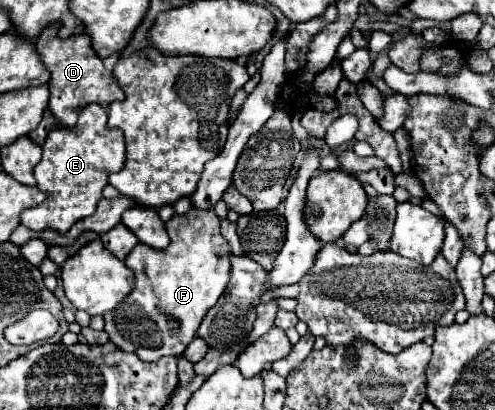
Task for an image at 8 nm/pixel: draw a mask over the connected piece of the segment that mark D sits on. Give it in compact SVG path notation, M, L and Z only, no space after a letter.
M48 26L36 38L36 48L38 48L42 62L46 64L46 68L52 74L50 82L48 82L48 86L50 86L50 110L60 120L62 126L74 126L82 108L92 104L92 102L110 104L114 100L124 98L124 90L118 86L112 72L108 72L104 68L102 60L98 58L98 54L94 54L94 48L92 48L88 34L80 32L80 34L74 34L66 40L62 40L58 36L58 26Z

